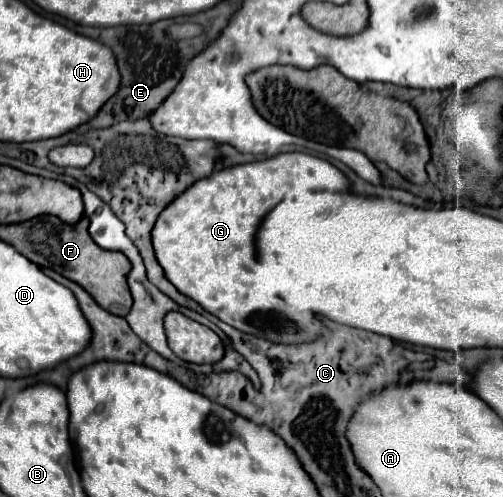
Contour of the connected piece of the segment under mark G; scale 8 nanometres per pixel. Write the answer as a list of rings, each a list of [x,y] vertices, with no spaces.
[[[278,153],[270,159],[256,161],[256,163],[242,163],[234,165],[222,171],[214,171],[208,179],[200,179],[200,183],[192,183],[184,195],[178,195],[172,199],[168,207],[160,213],[160,219],[156,219],[156,227],[152,227],[152,247],[156,261],[164,269],[164,275],[168,275],[168,281],[186,297],[200,303],[208,313],[216,315],[224,323],[252,335],[266,335],[272,343],[306,343],[320,335],[320,321],[314,317],[314,313],[304,313],[296,317],[288,317],[292,325],[282,323],[280,307],[272,309],[266,303],[260,301],[254,289],[250,289],[250,267],[256,263],[254,259],[254,233],[264,219],[266,213],[274,209],[274,205],[280,203],[280,195],[284,195],[288,189],[312,189],[312,191],[348,191],[350,181],[344,177],[342,171],[338,171],[328,161],[306,155],[306,153]]]

